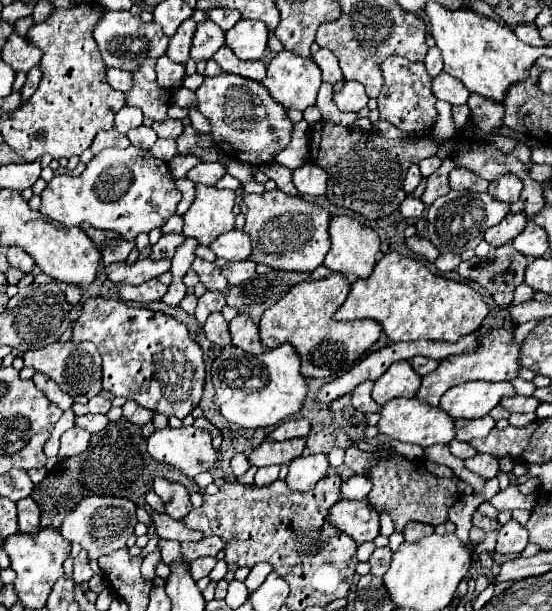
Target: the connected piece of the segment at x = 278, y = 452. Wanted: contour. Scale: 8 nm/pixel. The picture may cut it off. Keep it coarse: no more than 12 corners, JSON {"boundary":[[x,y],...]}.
{"boundary":[[306,439],[264,441],[250,453],[254,467],[300,457]]}

